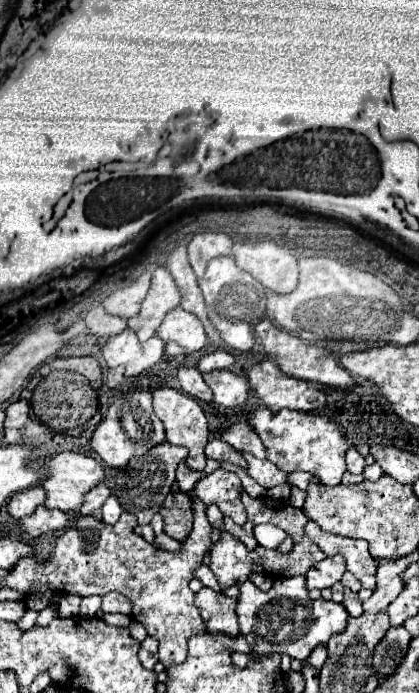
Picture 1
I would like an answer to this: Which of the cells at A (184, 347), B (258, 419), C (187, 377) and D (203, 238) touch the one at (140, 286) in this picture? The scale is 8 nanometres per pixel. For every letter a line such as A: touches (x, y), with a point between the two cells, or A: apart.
A: apart
B: apart
C: apart
D: apart

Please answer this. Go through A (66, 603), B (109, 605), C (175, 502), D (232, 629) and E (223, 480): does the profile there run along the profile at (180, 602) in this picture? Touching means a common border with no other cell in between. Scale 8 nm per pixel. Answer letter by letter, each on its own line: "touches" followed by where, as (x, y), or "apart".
A: touches (72, 595)
B: touches (120, 594)
C: touches (192, 518)
D: touches (199, 613)
E: touches (199, 498)

